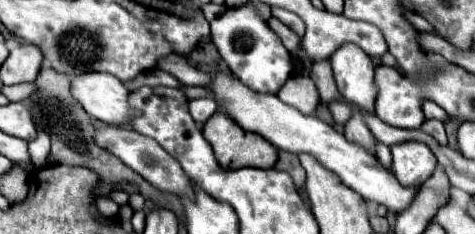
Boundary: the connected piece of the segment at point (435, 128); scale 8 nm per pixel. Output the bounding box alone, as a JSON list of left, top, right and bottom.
[420,120,448,145]

